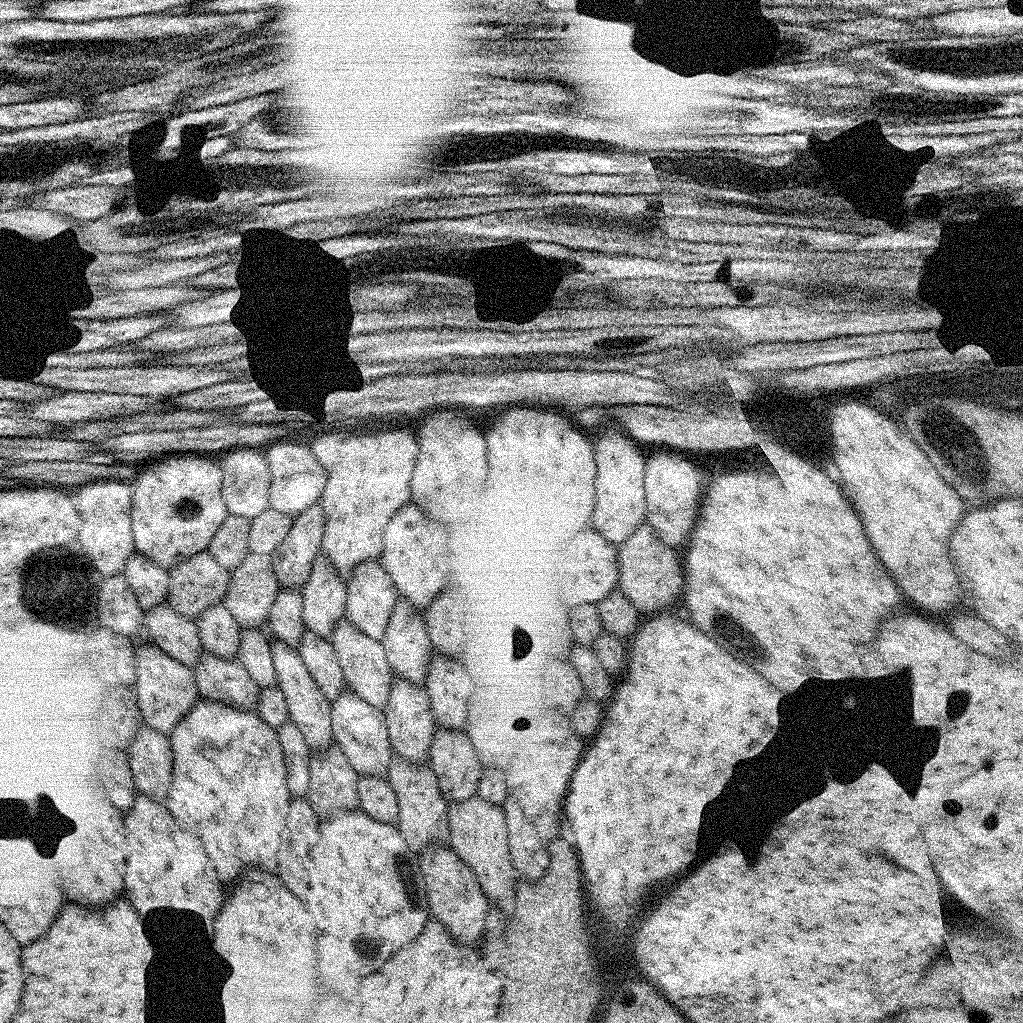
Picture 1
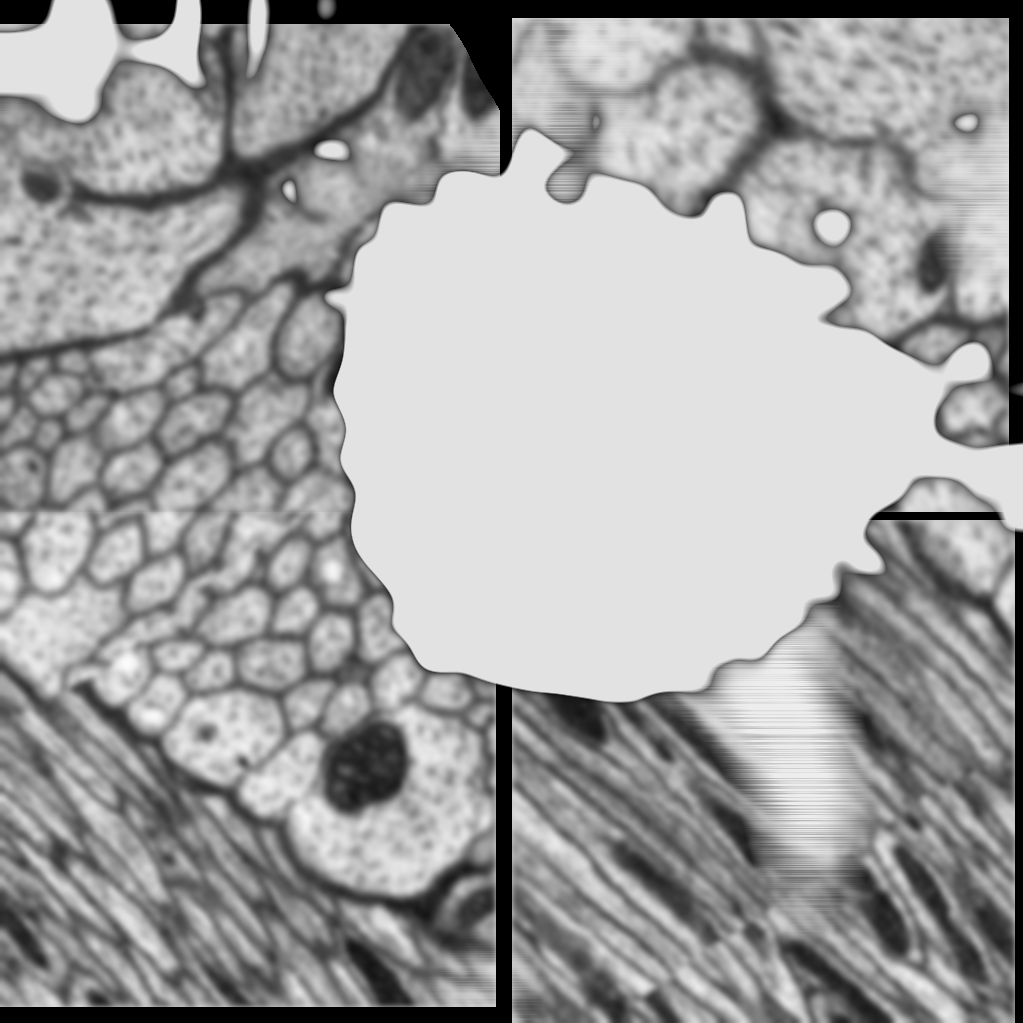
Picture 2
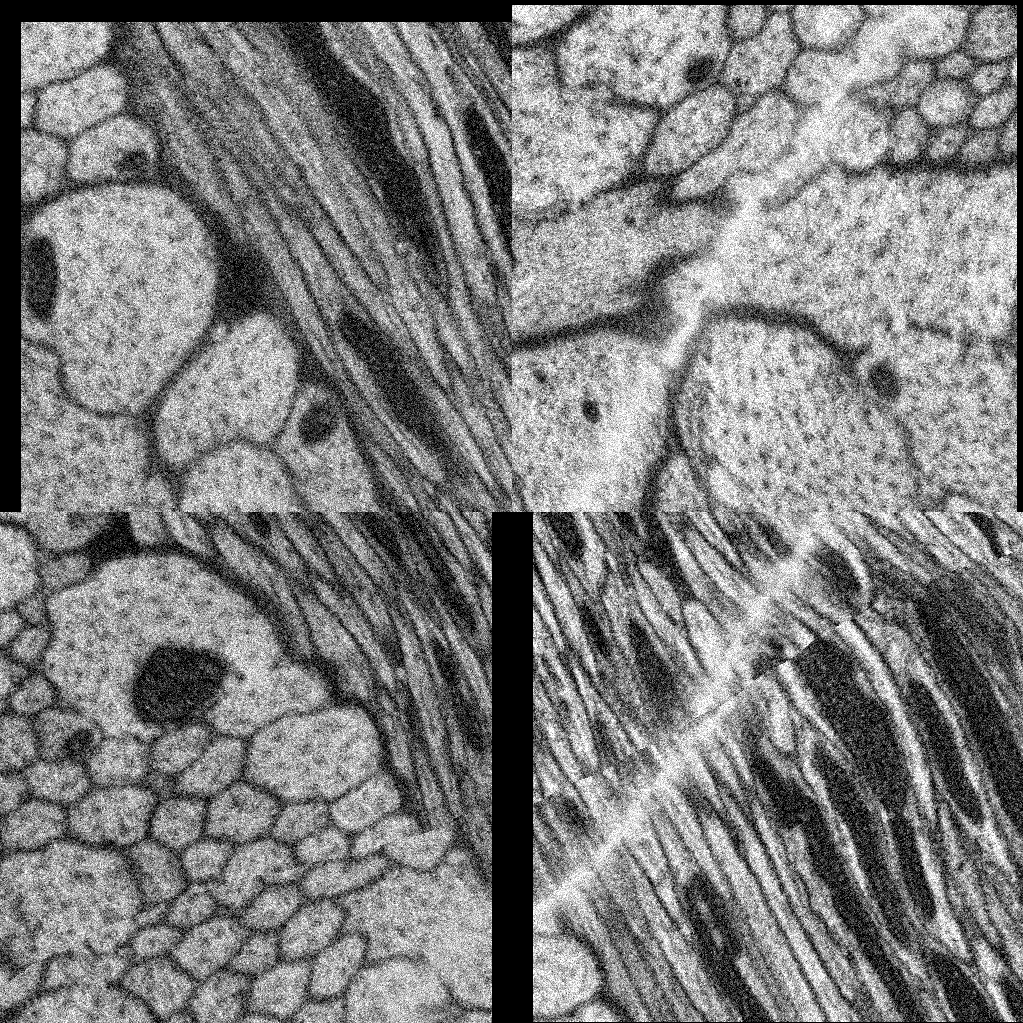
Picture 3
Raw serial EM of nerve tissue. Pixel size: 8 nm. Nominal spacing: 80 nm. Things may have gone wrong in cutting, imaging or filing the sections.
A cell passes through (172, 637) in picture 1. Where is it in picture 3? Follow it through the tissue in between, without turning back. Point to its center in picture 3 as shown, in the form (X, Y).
(178, 823)

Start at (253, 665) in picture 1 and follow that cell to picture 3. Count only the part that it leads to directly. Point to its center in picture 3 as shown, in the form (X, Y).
(235, 888)

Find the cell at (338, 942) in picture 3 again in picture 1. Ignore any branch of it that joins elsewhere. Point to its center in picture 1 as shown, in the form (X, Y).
(371, 598)

